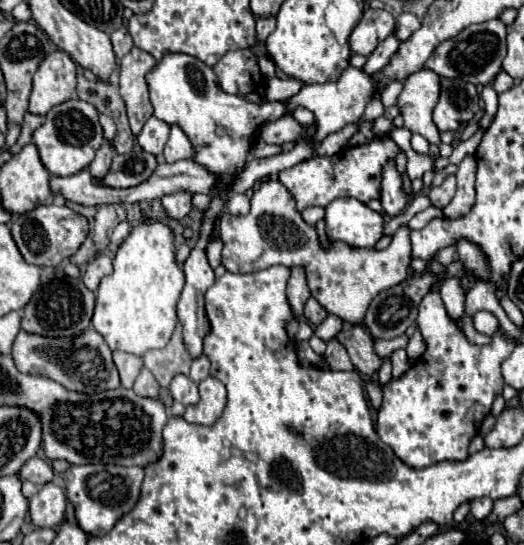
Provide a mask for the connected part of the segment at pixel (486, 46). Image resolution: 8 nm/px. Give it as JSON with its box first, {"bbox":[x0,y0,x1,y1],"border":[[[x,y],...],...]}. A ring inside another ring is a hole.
{"bbox":[425,18,505,86],"border":[[[493,18],[483,24],[471,24],[457,36],[441,42],[425,62],[425,68],[437,72],[441,78],[457,78],[485,86],[493,82],[493,78],[501,72],[505,54],[505,24],[499,18]]]}

